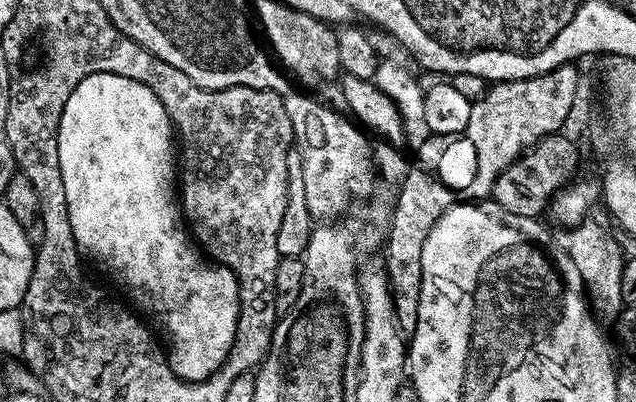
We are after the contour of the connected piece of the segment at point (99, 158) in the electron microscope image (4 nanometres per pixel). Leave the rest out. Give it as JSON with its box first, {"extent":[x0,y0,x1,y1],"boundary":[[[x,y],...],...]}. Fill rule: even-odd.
{"extent":[58,72,240,382],"boundary":[[[98,72],[86,76],[86,80],[82,80],[78,88],[70,92],[70,100],[64,102],[60,113],[58,164],[62,172],[62,184],[66,188],[66,208],[77,251],[84,253],[85,250],[92,258],[124,258],[124,282],[128,285],[133,300],[136,301],[135,309],[141,315],[152,314],[153,320],[161,322],[165,332],[168,333],[169,347],[167,346],[167,349],[171,351],[172,370],[186,382],[200,382],[204,378],[209,378],[224,363],[232,350],[236,329],[240,323],[240,285],[233,270],[227,270],[225,266],[205,257],[186,225],[186,218],[182,213],[182,202],[178,197],[178,150],[174,145],[174,127],[172,117],[166,112],[166,108],[162,108],[162,100],[154,96],[154,92],[146,83],[133,78],[110,72]]]}

